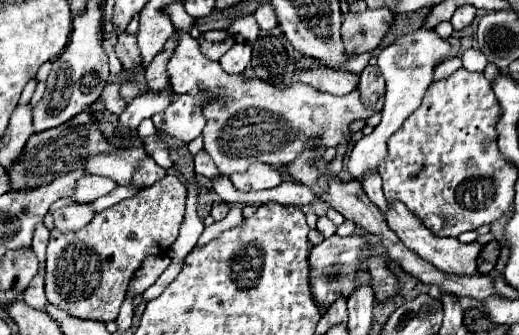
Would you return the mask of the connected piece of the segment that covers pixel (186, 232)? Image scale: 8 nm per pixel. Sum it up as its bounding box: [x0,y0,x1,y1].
[167,182,203,262]

